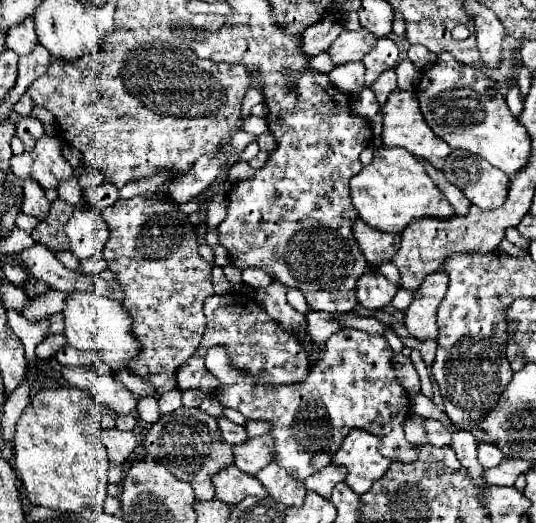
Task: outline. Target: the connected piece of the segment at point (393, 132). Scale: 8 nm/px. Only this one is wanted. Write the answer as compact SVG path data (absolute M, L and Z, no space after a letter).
M395 89L387 103L383 105L383 133L381 133L383 145L385 147L403 147L407 149L411 155L415 155L419 161L429 161L435 169L443 169L445 159L451 153L451 147L447 147L447 143L443 143L443 139L439 139L425 123L421 111L419 111L419 101L415 93L409 91L399 91Z

